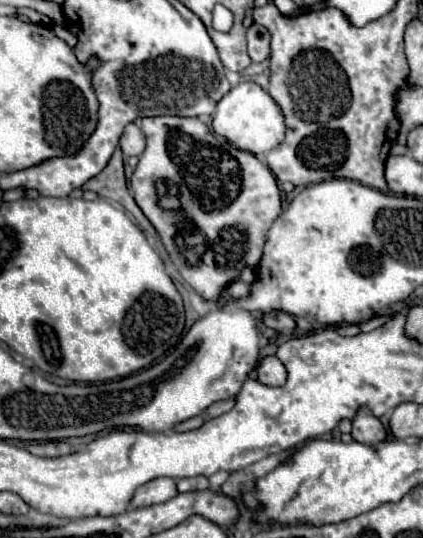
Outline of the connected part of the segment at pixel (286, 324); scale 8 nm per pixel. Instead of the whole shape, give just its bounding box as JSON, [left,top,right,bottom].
[265,314,295,334]

